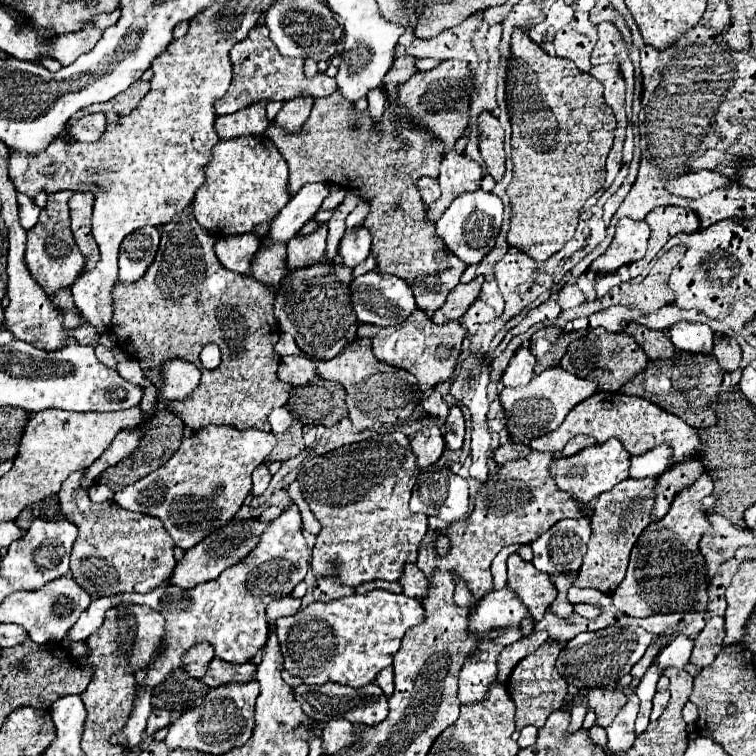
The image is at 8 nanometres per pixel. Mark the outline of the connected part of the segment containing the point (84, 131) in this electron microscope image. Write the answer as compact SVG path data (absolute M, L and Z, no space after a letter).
M89 114L89 116L83 116L81 120L77 120L75 126L69 128L69 132L79 142L97 142L97 140L101 140L105 126L107 126L107 122L105 122L103 114Z

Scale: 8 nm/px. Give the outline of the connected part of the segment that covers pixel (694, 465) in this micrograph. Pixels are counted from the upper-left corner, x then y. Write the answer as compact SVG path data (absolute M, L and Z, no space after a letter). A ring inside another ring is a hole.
M691 460L689 464L679 464L675 468L669 468L667 472L663 472L657 478L657 486L653 490L655 492L655 504L651 508L653 522L661 520L667 514L673 496L681 488L685 488L687 484L693 484L701 472L703 472L703 464L699 460Z

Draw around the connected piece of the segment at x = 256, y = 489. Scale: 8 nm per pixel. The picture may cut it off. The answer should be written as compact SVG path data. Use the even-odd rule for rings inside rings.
M261 464L261 466L253 472L253 488L251 488L251 496L261 496L261 494L267 490L269 482L271 482L271 474L269 474L267 466Z

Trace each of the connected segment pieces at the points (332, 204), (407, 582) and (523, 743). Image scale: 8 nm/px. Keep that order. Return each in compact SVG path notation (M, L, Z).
M331 186L331 188L329 188L329 196L323 200L323 206L321 206L321 208L337 208L337 206L343 202L345 192L347 192L345 188Z
M405 564L403 574L397 582L401 584L405 596L415 598L417 602L425 600L425 594L429 590L429 578L417 568L417 564Z
M525 726L525 728L519 732L517 744L519 744L521 748L527 748L527 746L535 744L535 738L537 738L537 728L535 728L535 726Z

